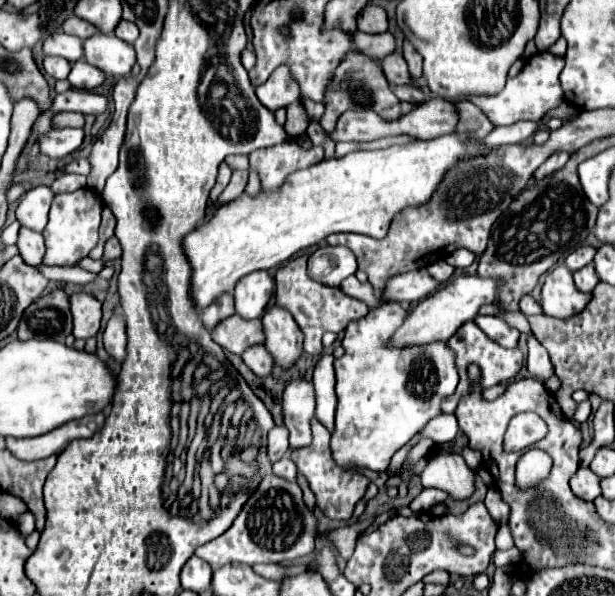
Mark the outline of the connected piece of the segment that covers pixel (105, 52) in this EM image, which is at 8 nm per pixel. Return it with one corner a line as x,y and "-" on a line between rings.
93,34
83,44
85,60
91,66
97,66
105,74
127,76
135,64
135,48
117,40
115,34

